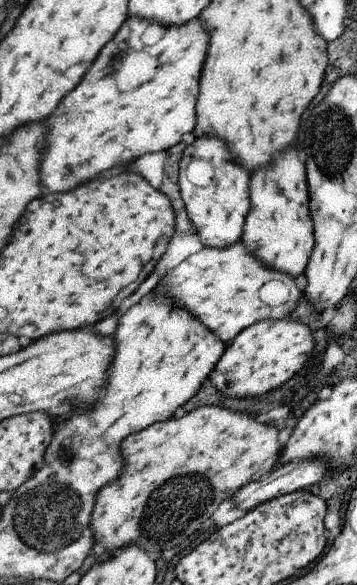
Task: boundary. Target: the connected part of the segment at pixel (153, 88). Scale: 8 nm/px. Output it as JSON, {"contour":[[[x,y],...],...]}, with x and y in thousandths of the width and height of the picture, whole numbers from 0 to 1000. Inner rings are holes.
{"contour":[[[356,29],[311,74],[300,74],[289,94],[277,94],[238,125],[244,132],[227,135],[221,149],[210,149],[210,156],[165,176],[165,190],[148,193],[143,258],[132,258],[132,272],[120,272],[120,313],[132,313],[132,330],[193,326],[221,316],[221,309],[266,303],[322,282],[361,282],[361,275],[384,275],[401,265],[473,258],[507,241],[513,227],[541,227],[552,214],[541,183],[557,166],[563,111],[574,104],[585,63],[591,56],[569,46],[557,29],[501,46],[462,46],[429,32]],[[417,46],[451,50],[451,74],[406,80],[395,56]],[[361,87],[401,87],[434,97],[440,121],[423,138],[389,145],[367,159],[339,159],[317,132]]]}

